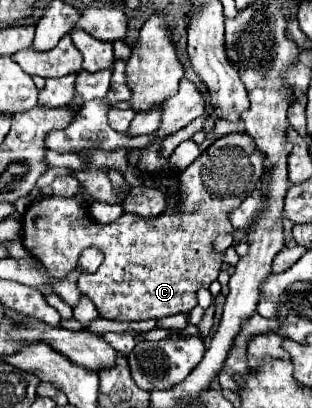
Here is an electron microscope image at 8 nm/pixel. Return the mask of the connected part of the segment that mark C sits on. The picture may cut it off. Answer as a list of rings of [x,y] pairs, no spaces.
[[[233,133],[216,139],[208,153],[233,161],[233,169],[241,173],[241,185],[229,197],[213,197],[205,189],[205,165],[209,161],[193,161],[179,173],[181,201],[173,211],[173,237],[169,237],[169,211],[157,219],[141,219],[137,215],[121,215],[117,221],[101,225],[87,215],[85,199],[79,193],[73,199],[41,197],[23,215],[21,241],[25,249],[45,265],[55,281],[63,281],[77,269],[77,259],[83,249],[99,247],[105,261],[95,273],[81,273],[77,287],[81,295],[89,297],[99,317],[115,321],[143,321],[161,319],[169,315],[189,313],[197,305],[197,289],[209,287],[221,269],[221,255],[213,253],[211,243],[221,233],[233,233],[229,213],[255,189],[263,175],[263,161],[253,139],[247,133]]]

